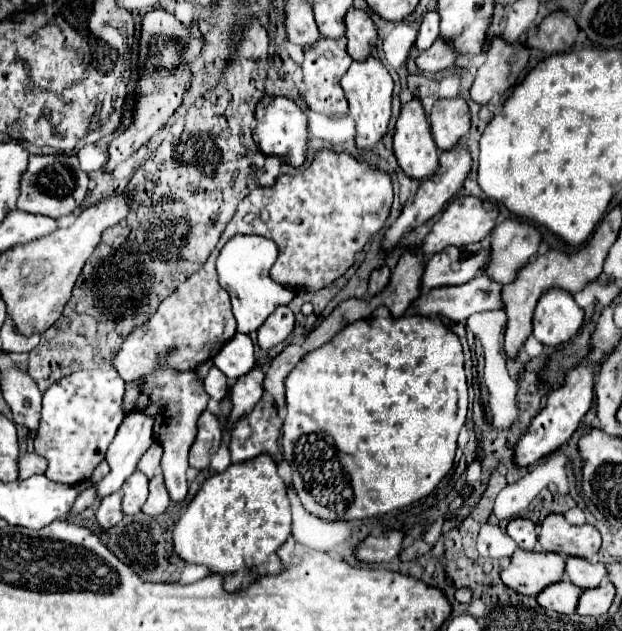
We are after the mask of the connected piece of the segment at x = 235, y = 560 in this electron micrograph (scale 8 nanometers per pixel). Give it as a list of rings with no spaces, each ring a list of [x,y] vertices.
[[[256,456],[254,460],[242,464],[230,464],[222,474],[210,476],[202,484],[200,492],[194,496],[194,500],[174,526],[172,532],[174,552],[186,564],[202,564],[212,574],[224,576],[222,584],[224,590],[238,592],[256,582],[260,576],[280,574],[284,570],[284,564],[278,558],[276,550],[288,540],[290,524],[292,524],[292,512],[290,512],[290,500],[286,496],[286,484],[278,476],[276,464],[272,462],[270,456]]]

